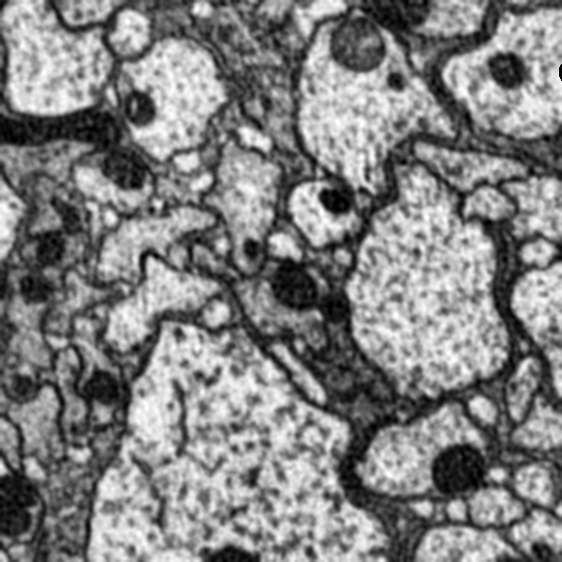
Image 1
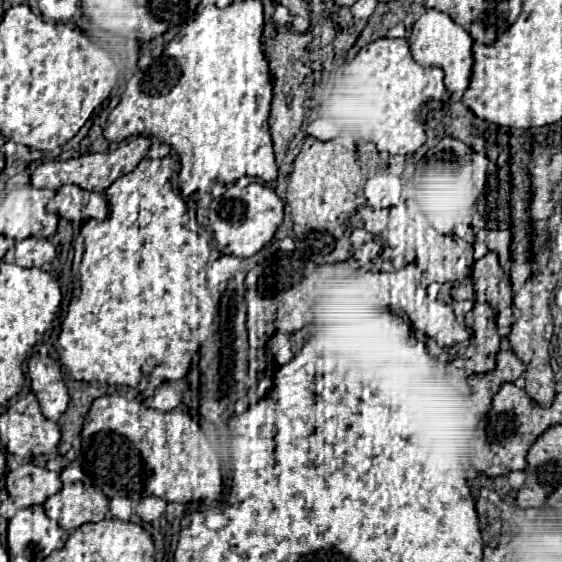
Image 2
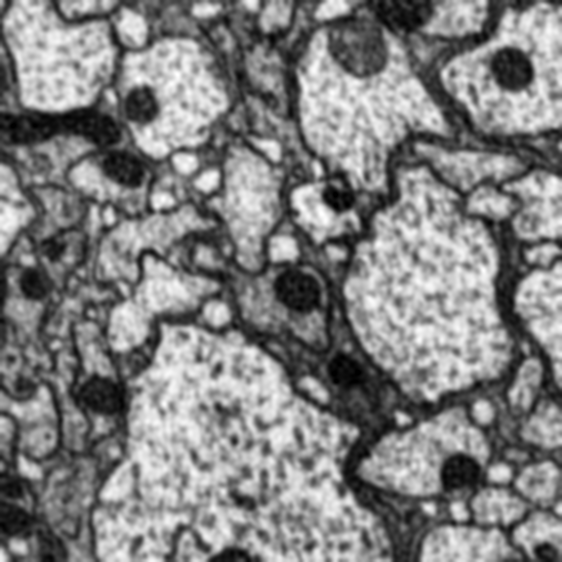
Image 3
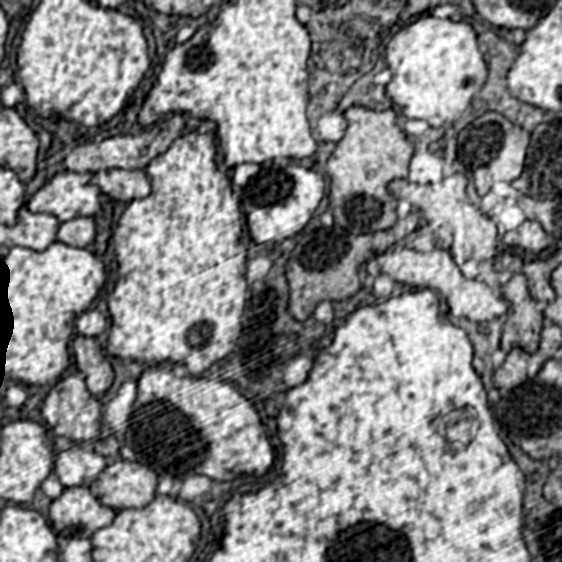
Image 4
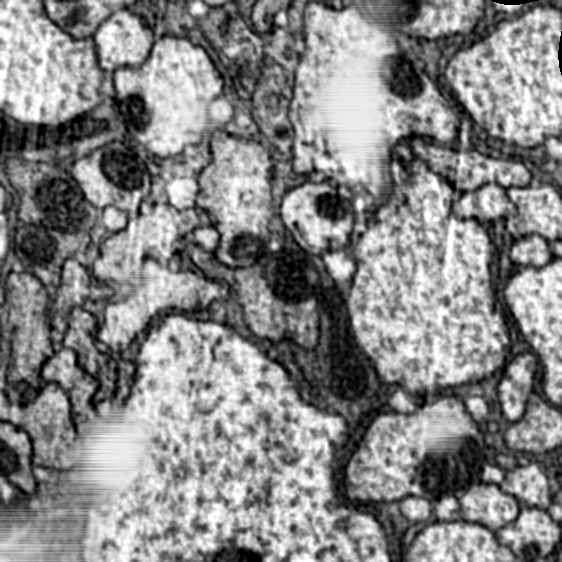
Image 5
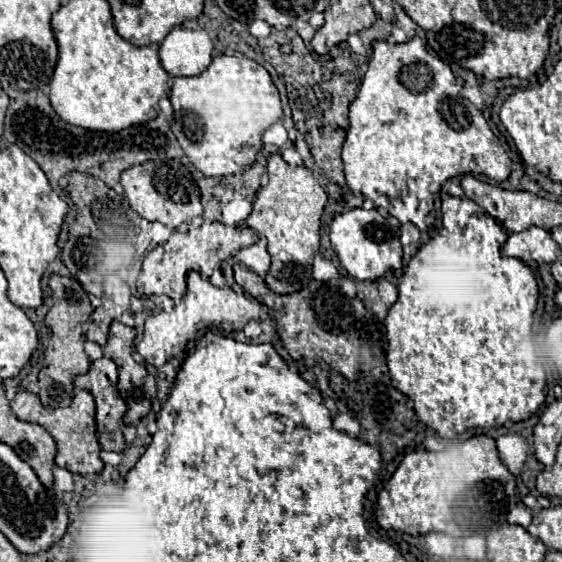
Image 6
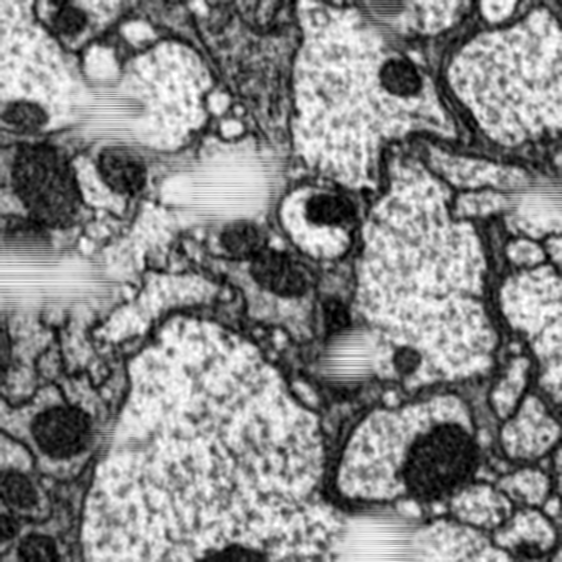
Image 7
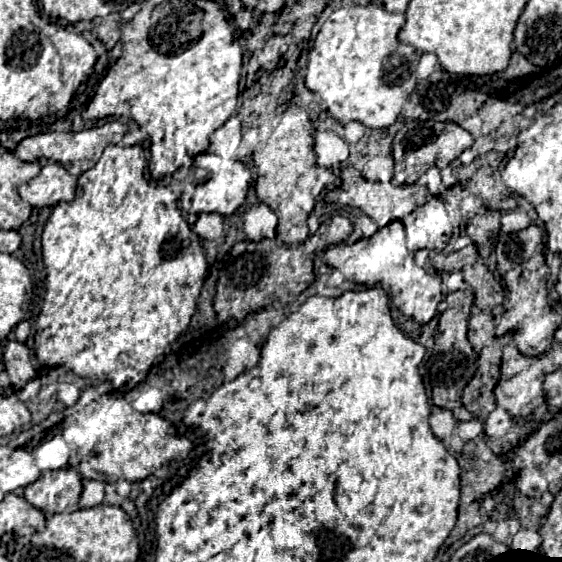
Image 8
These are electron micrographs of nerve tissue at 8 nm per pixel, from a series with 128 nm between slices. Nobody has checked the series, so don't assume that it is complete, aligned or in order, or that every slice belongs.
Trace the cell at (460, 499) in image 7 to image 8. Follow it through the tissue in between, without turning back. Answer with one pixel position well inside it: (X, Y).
(58, 491)

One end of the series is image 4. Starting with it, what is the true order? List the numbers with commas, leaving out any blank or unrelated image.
4, 7, 2, 5, 6, 1, 3, 8

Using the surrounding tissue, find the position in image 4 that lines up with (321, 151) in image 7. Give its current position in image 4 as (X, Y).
(277, 129)

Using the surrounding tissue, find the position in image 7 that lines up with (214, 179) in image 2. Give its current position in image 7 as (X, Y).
(347, 179)

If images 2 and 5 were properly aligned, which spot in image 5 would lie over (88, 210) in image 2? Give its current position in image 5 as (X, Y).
(473, 210)

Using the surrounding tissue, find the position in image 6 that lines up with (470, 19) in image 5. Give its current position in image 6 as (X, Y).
(530, 60)

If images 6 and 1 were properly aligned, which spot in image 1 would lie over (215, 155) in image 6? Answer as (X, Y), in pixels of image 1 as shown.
(163, 138)

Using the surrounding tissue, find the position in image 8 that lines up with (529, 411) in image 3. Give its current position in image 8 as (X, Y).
(22, 397)

